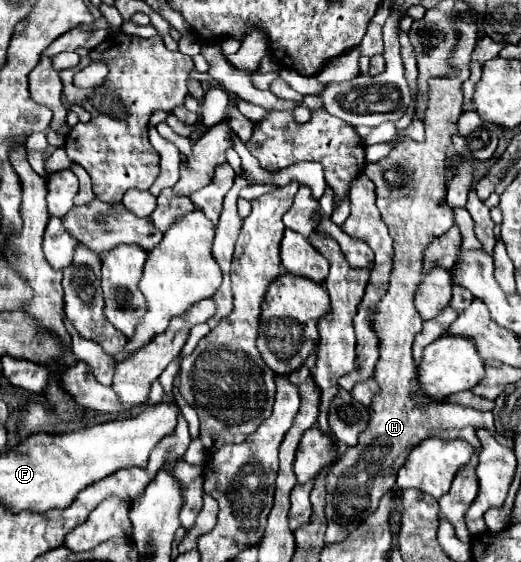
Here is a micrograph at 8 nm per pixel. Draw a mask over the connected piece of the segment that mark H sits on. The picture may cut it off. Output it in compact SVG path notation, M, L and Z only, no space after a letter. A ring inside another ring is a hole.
M459 24L459 44L453 52L451 64L459 70L455 76L435 78L429 82L429 104L425 110L425 142L403 140L393 148L393 152L379 160L377 164L367 164L365 174L377 186L377 208L389 228L389 234L395 242L395 262L389 276L389 288L385 296L377 302L377 312L373 316L373 328L381 338L379 362L375 366L375 380L381 386L381 392L371 402L371 420L367 430L359 436L359 444L347 448L345 454L331 466L327 476L327 534L325 546L343 542L369 514L377 510L379 500L385 492L395 486L397 470L407 462L411 450L427 438L465 438L475 450L479 450L479 440L475 436L477 428L487 428L495 432L493 414L481 412L467 406L457 406L449 402L419 402L419 396L413 394L417 384L417 368L413 362L411 346L415 334L421 332L421 316L415 310L415 292L423 280L423 252L433 238L445 234L455 226L453 208L445 202L445 158L451 146L453 134L457 134L457 120L461 116L461 82L469 78L469 60L475 48L477 28L475 24ZM403 166L409 176L409 184L403 188L389 186L383 180L383 170Z

